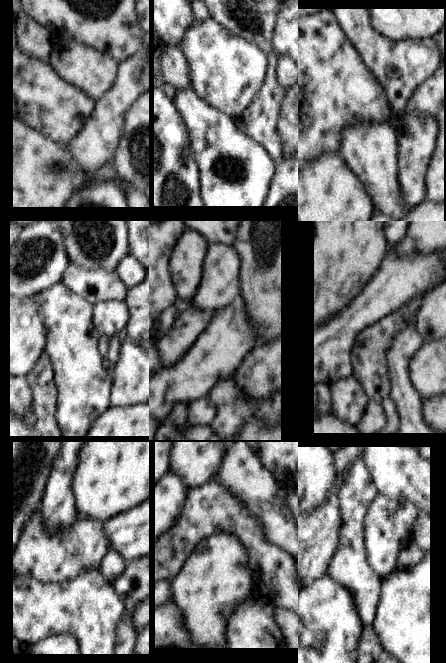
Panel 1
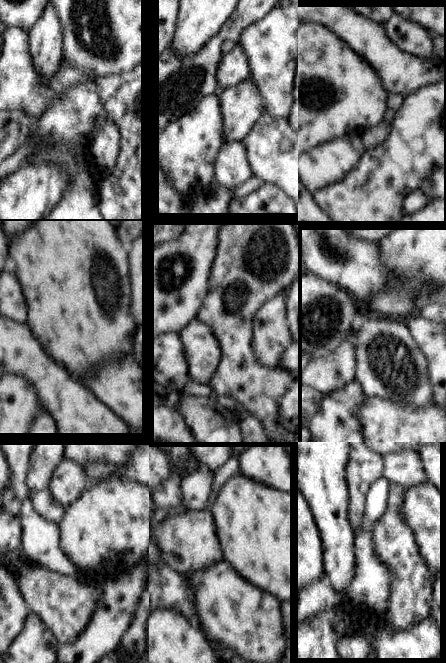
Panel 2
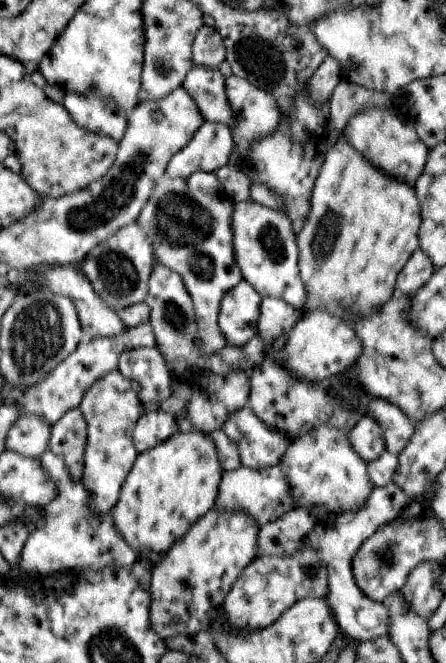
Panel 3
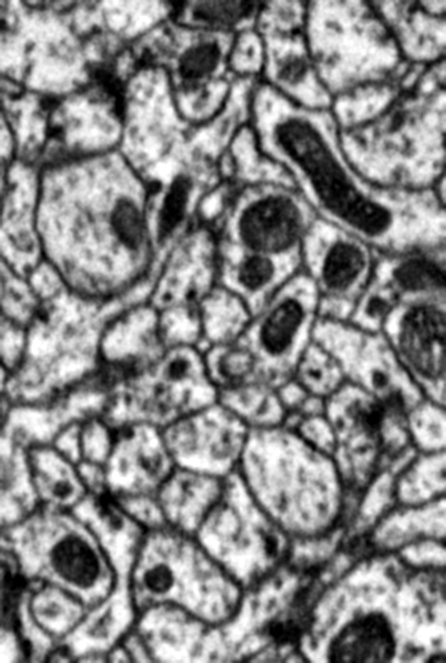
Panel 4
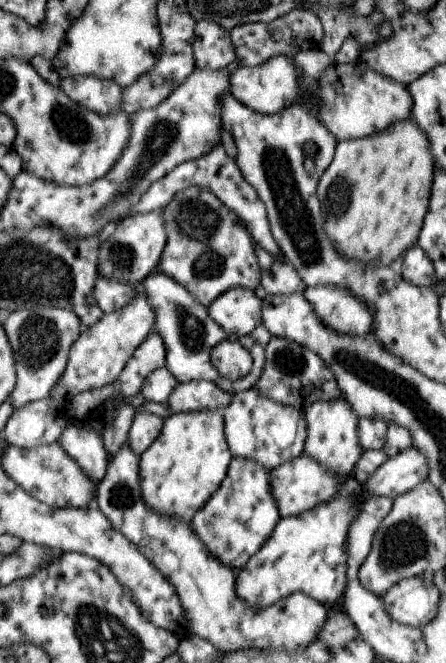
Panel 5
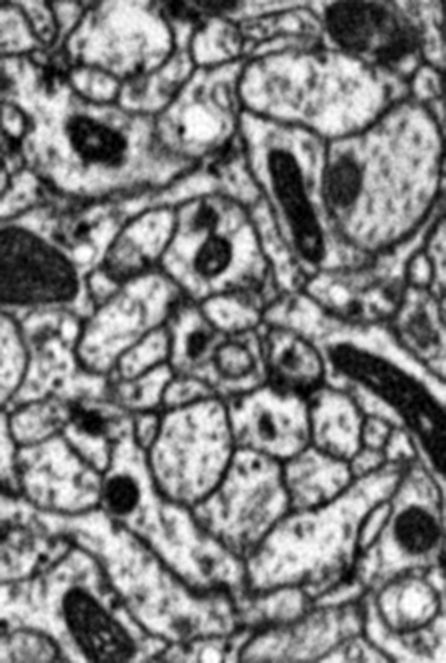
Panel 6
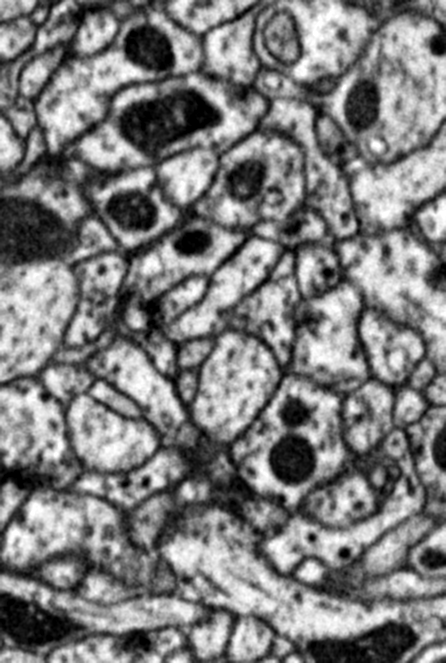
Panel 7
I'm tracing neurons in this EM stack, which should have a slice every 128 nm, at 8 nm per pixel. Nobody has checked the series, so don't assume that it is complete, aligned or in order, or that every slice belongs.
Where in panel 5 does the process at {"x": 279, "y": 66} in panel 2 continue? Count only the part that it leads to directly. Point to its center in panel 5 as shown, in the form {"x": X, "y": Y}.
{"x": 177, "y": 63}

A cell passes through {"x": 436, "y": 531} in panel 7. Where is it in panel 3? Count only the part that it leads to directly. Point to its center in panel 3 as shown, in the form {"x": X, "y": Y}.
{"x": 423, "y": 592}

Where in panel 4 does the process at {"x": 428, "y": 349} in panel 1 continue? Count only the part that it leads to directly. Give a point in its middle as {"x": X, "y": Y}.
{"x": 57, "y": 483}

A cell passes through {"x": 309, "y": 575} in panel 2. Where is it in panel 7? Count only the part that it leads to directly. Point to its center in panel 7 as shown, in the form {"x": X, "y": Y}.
{"x": 236, "y": 382}

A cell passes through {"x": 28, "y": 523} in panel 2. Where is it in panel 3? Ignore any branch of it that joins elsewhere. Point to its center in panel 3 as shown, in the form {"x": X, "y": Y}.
{"x": 335, "y": 543}

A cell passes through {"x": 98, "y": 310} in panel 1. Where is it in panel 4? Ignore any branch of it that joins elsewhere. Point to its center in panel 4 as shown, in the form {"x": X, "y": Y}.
{"x": 318, "y": 376}

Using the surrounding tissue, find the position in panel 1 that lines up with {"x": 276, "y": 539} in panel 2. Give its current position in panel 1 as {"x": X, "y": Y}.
{"x": 128, "y": 446}

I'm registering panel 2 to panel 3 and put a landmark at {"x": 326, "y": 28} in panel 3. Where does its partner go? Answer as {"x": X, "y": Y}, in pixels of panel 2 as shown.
{"x": 92, "y": 60}

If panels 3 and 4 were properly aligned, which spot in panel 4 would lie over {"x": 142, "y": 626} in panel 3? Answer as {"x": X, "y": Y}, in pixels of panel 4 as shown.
{"x": 330, "y": 628}

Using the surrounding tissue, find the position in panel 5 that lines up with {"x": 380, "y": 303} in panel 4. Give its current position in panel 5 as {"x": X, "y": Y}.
{"x": 82, "y": 302}

